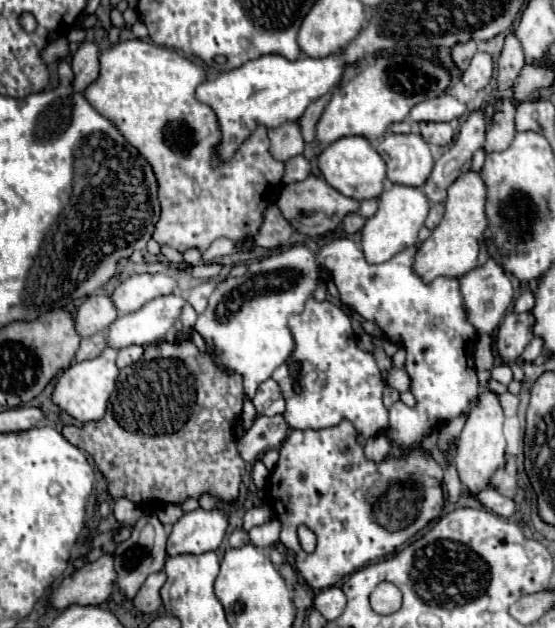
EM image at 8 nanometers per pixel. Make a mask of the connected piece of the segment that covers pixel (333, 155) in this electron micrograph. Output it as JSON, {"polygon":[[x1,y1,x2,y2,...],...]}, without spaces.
{"polygon":[[341,137,329,147,321,151,317,157,319,171,323,179,343,193,345,197,353,197,357,201,379,197,383,191,383,181,385,181,385,161,379,157,379,153,371,147,371,143,365,137]]}

